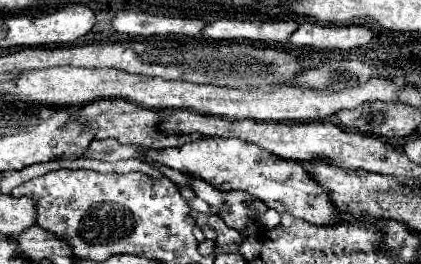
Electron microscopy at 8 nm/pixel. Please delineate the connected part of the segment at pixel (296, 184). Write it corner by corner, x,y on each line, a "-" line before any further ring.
210,137
210,139
198,139
192,143
186,143
182,147
170,147
160,151
142,149
140,153
144,159
156,165
166,165
180,173
196,175
220,191
246,191
252,197
264,201
270,209
276,209
278,213
292,213
294,217
306,219
316,225
338,221
340,217
360,219
360,215
340,215
332,207
328,199
328,191
316,185
302,169
300,163
274,157
272,153
264,153
260,147
240,139

